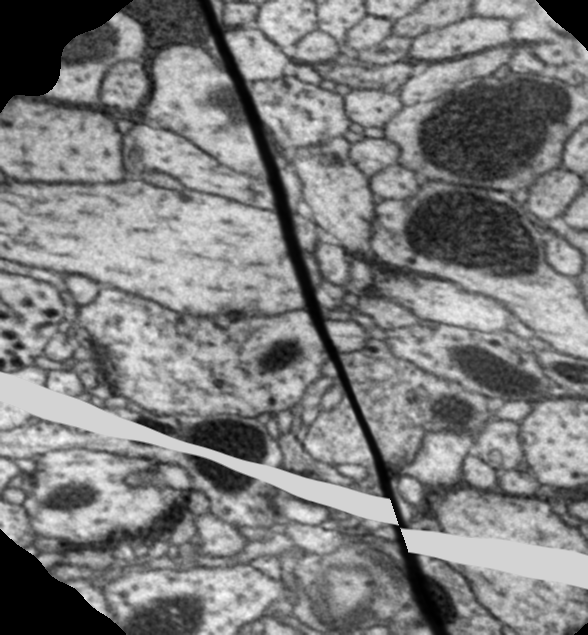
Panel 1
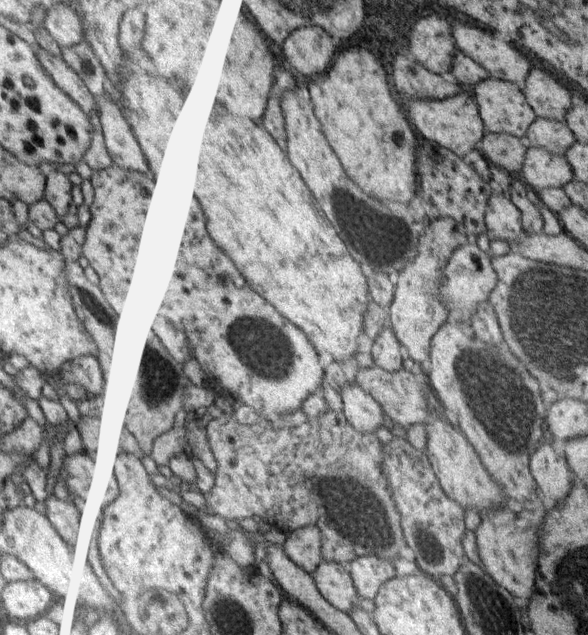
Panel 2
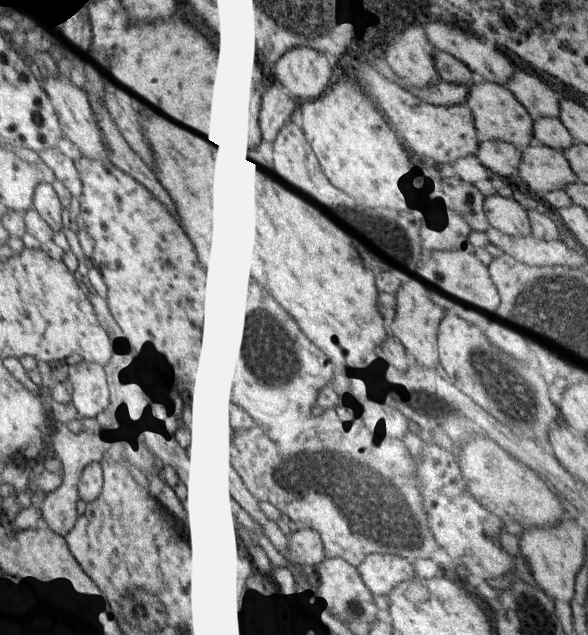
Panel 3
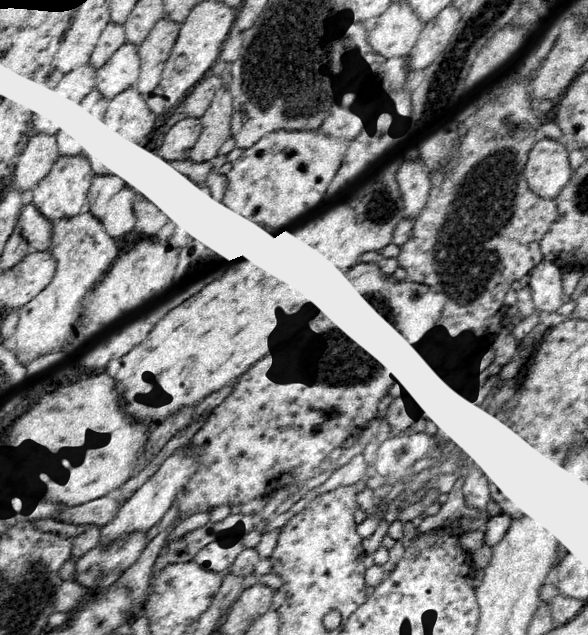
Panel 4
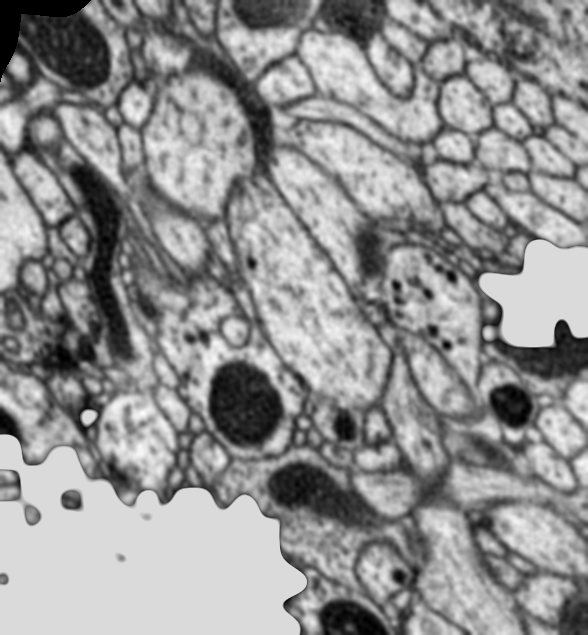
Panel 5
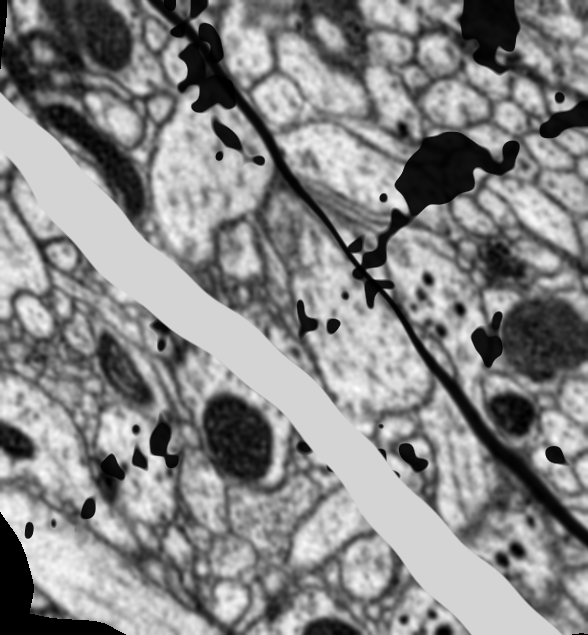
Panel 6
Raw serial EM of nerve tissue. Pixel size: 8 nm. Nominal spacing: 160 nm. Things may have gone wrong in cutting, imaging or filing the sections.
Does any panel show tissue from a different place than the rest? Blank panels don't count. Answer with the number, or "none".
none

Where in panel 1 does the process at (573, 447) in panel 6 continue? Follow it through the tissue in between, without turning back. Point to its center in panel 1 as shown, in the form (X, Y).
(550, 197)

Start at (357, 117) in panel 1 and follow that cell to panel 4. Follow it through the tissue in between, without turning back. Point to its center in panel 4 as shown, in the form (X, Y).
(179, 140)

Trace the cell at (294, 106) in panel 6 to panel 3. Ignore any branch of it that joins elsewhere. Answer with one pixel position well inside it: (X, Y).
(303, 73)

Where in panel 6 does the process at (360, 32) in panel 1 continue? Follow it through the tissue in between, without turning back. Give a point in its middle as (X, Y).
(486, 137)

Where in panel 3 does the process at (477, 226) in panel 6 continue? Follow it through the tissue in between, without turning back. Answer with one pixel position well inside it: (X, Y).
(528, 249)

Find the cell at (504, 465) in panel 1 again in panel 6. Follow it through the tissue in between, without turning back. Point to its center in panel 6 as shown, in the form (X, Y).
(368, 567)

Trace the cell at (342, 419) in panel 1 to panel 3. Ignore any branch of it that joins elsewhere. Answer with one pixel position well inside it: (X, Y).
(361, 493)

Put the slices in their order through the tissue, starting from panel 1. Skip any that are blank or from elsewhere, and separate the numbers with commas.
1, 2, 3, 4, 5, 6

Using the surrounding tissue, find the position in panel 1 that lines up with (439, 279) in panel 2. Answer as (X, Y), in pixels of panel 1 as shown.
(351, 193)

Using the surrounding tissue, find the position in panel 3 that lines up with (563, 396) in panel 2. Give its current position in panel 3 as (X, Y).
(574, 377)

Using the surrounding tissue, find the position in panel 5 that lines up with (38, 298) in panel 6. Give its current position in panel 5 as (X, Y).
(51, 285)

